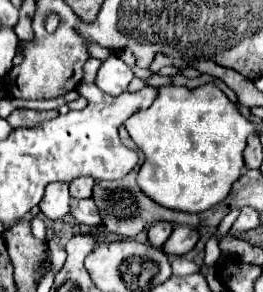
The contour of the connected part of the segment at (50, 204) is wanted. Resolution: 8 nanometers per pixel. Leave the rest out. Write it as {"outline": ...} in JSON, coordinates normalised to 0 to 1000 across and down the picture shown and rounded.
{"outline":[[[205,623],[175,644],[167,678],[152,692],[152,719],[190,747],[221,753],[243,747],[266,726],[266,664],[259,664],[259,630]]]}

